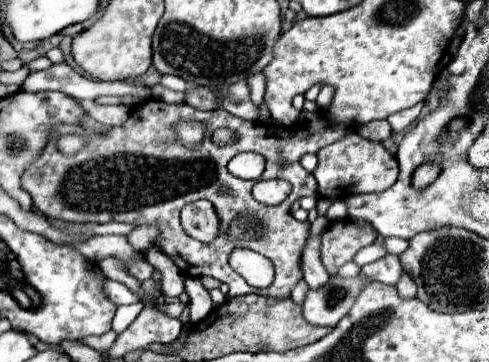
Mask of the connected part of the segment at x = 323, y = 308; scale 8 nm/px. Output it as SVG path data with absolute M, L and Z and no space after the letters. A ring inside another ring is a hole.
M338 274L330 276L324 286L306 292L302 308L304 318L310 324L334 328L350 312L352 304L356 302L366 284L368 280L362 274L354 278L342 278Z

